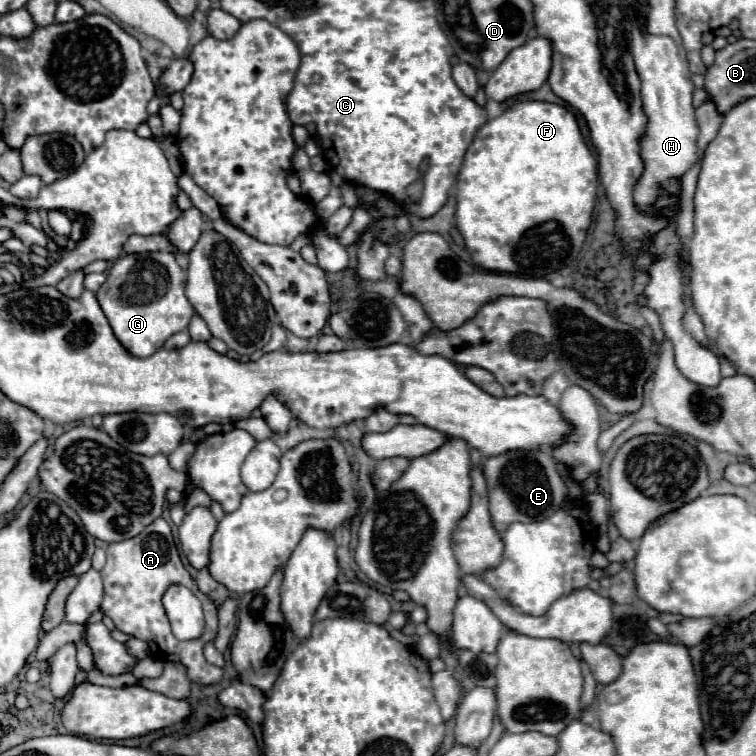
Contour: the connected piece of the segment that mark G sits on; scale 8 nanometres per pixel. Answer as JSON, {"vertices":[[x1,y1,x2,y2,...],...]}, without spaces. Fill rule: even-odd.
{"vertices":[[172,251,124,255,110,269,106,283,96,291,96,299,122,347,134,357,150,357,164,341,184,331,194,315,186,299,186,273,176,263]]}

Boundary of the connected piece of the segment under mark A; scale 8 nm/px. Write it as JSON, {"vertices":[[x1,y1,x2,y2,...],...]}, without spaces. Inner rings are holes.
{"vertices":[[156,519,140,535,120,541,120,543,110,543,110,547,106,549,106,555,108,555,106,565,100,571,102,579,104,579,104,601,100,607,102,613,108,615,114,621,116,629,120,629,122,633,146,641,150,645,152,655,158,657,160,661,178,661,178,663,186,665,188,677,194,683,200,683,200,685,218,683,222,679,222,669,206,663,206,659,202,655,204,643,212,641,216,635,216,627,218,627,216,607,204,593,198,591,194,579,184,569,184,565,178,557,176,545,172,541,170,525,164,519],[170,583,180,583,180,585,188,587,202,603,206,627,204,627,204,633,198,637,198,641,178,641,170,633,170,623,164,615,164,607,160,601,164,589]]}

